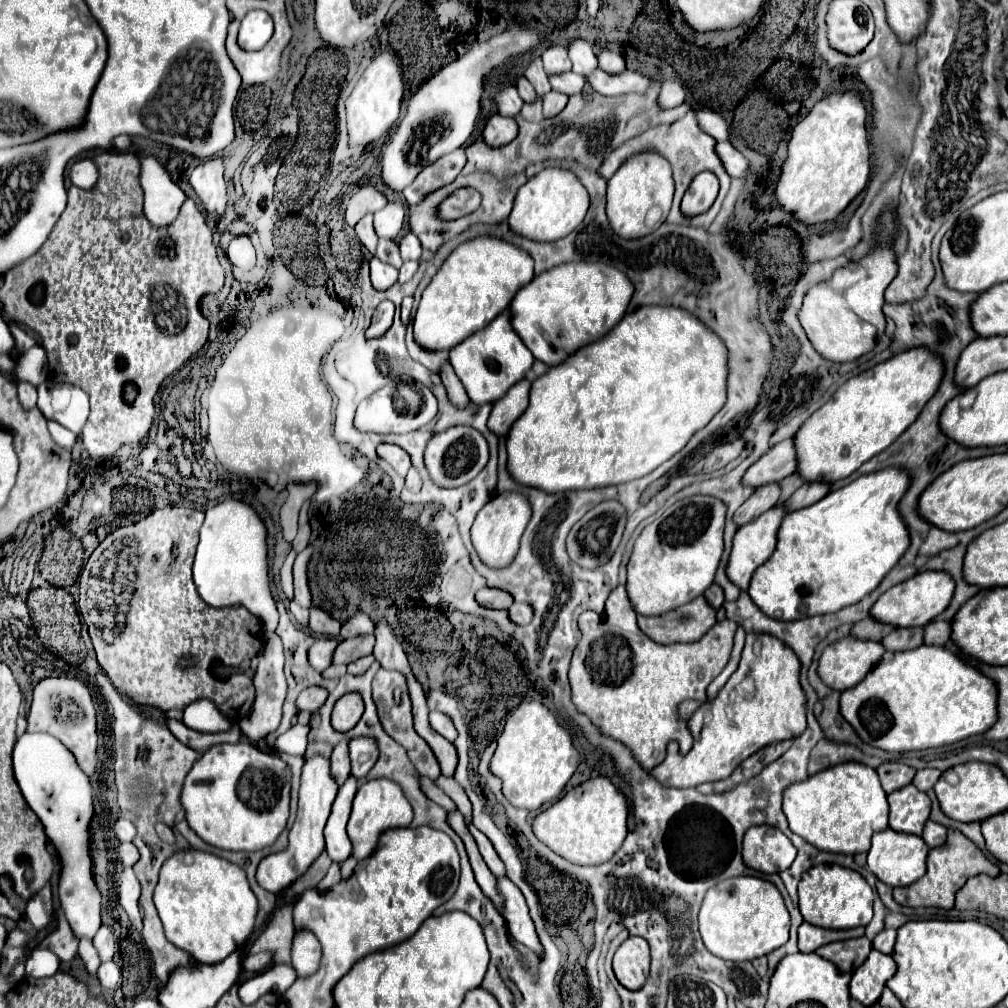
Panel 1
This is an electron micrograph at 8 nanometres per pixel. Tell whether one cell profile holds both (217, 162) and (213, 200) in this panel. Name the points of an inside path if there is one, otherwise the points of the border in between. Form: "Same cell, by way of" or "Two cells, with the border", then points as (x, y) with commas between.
Same cell, by way of (211, 181)

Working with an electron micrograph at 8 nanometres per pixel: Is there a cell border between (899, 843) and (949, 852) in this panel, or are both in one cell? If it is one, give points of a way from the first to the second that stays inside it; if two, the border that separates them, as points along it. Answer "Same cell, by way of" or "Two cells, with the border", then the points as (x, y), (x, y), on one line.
Two cells, with the border (892, 888), (910, 886), (911, 884), (917, 882), (917, 880), (920, 880), (926, 874), (926, 859), (928, 853), (930, 852), (930, 849)

